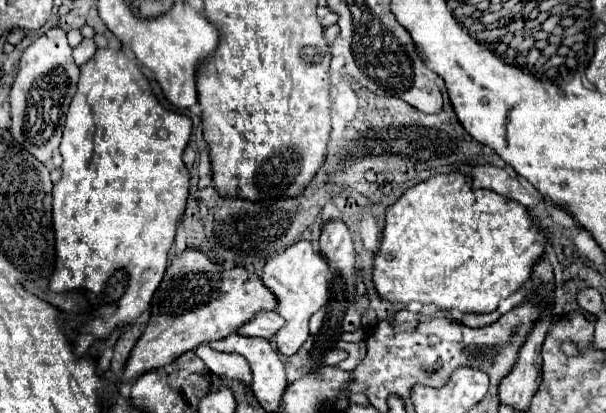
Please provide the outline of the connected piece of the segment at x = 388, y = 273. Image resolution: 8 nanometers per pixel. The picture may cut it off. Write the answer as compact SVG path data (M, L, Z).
M436 174L426 182L408 188L388 210L382 232L382 244L374 256L374 286L382 300L398 304L436 304L442 310L460 310L470 314L494 312L500 300L522 288L532 266L540 260L548 238L538 232L528 210L492 190L476 190L470 176Z

